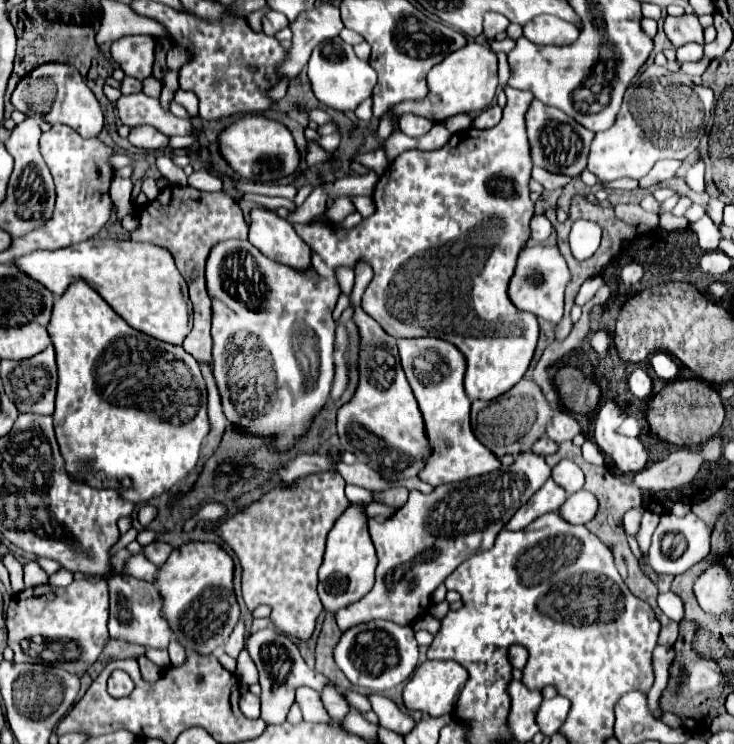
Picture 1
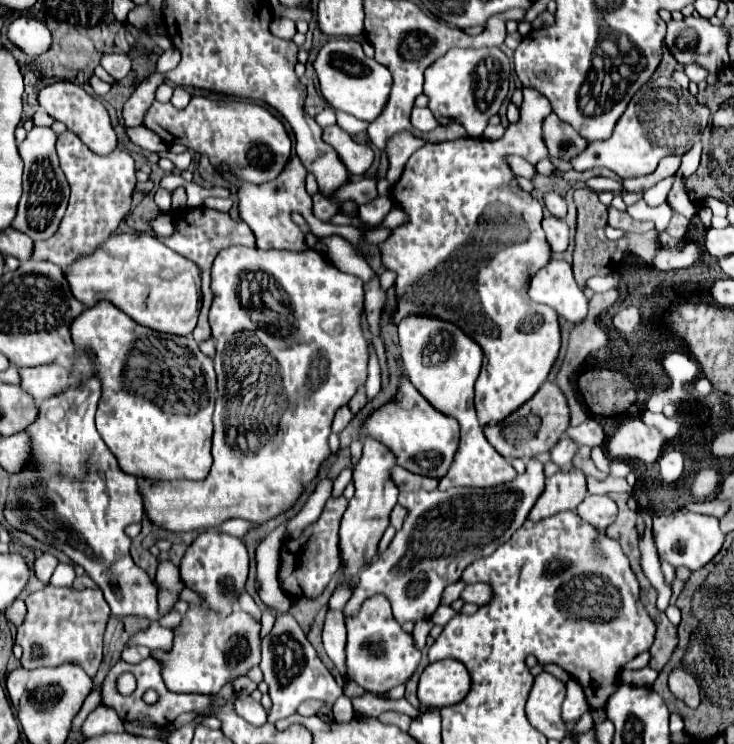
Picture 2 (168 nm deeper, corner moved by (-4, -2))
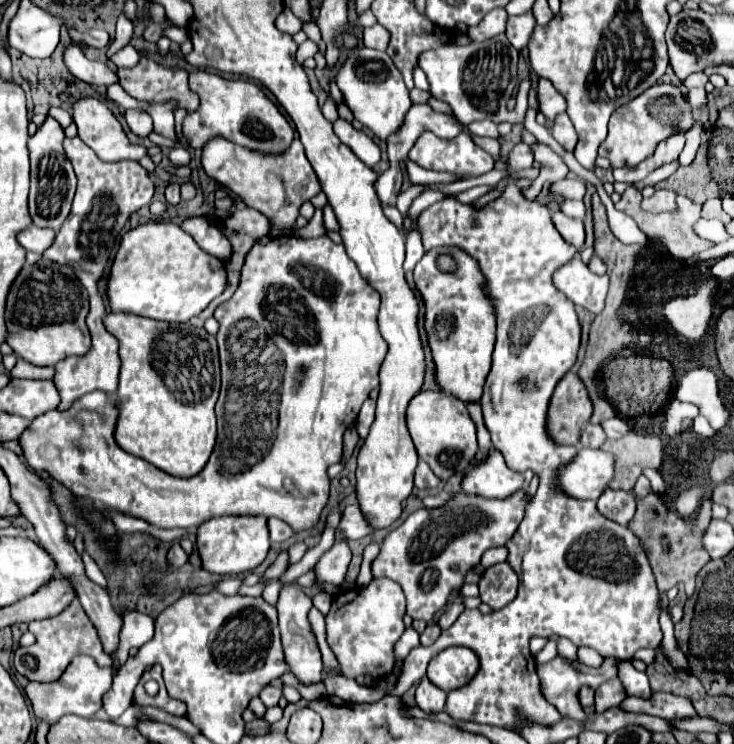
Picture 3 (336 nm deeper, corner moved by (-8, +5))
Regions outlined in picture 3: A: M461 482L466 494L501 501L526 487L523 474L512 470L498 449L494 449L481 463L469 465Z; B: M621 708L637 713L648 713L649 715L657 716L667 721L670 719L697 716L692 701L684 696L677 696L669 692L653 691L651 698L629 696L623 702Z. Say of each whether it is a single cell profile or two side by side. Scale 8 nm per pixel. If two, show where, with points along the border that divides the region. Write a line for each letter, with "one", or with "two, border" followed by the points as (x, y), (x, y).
A: one
B: one

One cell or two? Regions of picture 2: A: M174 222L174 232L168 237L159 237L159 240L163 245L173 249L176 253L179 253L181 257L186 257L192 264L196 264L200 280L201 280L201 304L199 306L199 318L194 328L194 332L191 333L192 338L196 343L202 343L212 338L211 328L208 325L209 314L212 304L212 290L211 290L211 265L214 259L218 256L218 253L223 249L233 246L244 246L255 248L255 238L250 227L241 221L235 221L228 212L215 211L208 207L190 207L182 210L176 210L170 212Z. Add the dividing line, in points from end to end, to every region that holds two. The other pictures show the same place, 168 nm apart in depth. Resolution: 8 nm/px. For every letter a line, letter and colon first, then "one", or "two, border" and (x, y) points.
A: one

